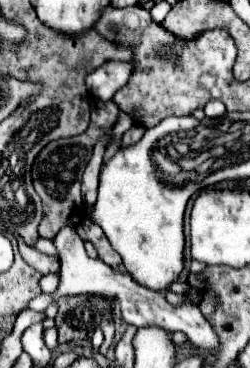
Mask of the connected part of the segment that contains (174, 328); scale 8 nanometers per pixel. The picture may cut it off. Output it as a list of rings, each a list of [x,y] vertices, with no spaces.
[[[64,226],[56,238],[54,244],[58,248],[60,254],[60,284],[52,294],[40,294],[38,298],[34,298],[28,308],[30,310],[46,310],[50,302],[54,302],[56,298],[64,298],[64,296],[80,296],[80,294],[92,294],[92,296],[102,296],[106,300],[118,300],[120,308],[122,308],[122,316],[128,324],[134,324],[136,328],[142,326],[162,326],[170,332],[184,332],[188,336],[188,340],[198,346],[198,348],[206,348],[206,350],[216,350],[218,348],[218,334],[214,332],[214,328],[210,326],[210,322],[202,316],[200,308],[196,304],[184,304],[184,306],[172,306],[166,302],[164,294],[148,290],[140,284],[136,284],[128,274],[116,272],[114,268],[106,266],[102,260],[94,260],[86,254],[84,250],[84,240],[78,236],[74,226]]]

